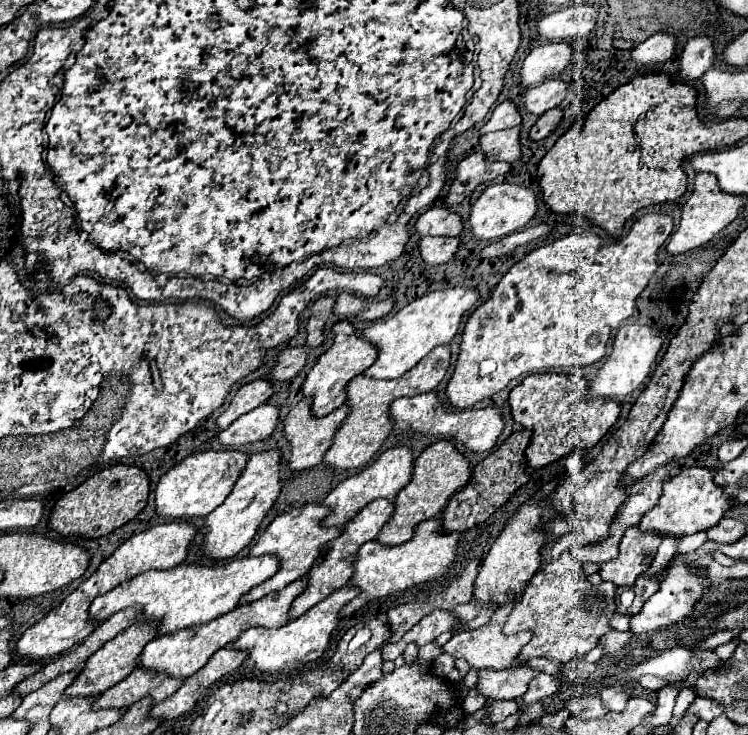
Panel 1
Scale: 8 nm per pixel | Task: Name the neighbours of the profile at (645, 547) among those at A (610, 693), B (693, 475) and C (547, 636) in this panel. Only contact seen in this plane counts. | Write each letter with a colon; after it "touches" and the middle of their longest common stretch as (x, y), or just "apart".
A: apart
B: touches (650, 532)
C: touches (610, 581)

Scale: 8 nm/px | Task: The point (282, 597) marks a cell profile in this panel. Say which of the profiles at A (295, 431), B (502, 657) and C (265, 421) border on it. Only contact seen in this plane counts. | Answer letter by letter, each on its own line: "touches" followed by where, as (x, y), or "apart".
A: apart
B: apart
C: apart

